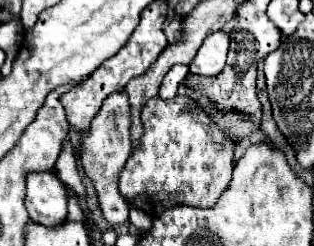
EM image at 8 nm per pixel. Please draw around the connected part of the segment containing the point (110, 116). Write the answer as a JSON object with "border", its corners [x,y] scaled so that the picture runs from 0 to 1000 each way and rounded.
{"border":[[[363,374],[344,390],[318,439],[318,455],[299,472],[293,512],[274,545],[261,545],[255,569],[255,667],[274,699],[274,715],[299,740],[306,797],[318,813],[318,846],[331,862],[331,886],[350,919],[382,919],[408,894],[408,813],[382,797],[376,772],[376,715],[395,691],[401,650],[420,618],[420,569],[408,553],[414,537],[414,439],[408,439],[408,382],[401,374]]]}

